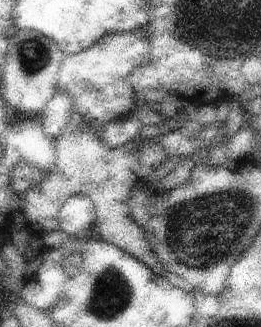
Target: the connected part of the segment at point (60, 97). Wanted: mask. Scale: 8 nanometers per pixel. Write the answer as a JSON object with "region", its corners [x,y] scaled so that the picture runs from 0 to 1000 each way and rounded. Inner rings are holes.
{"region":[[[222,266],[207,297],[184,312],[165,358],[169,394],[188,419],[218,431],[264,379],[276,346],[272,297]]]}

